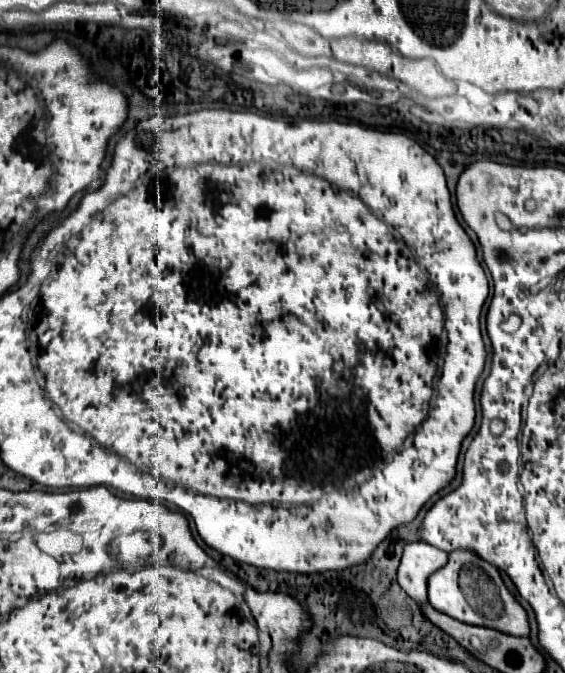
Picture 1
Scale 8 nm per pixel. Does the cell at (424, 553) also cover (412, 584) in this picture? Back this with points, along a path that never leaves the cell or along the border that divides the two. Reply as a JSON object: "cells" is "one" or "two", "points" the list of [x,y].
{"cells":"one","points":[[413,585]]}

